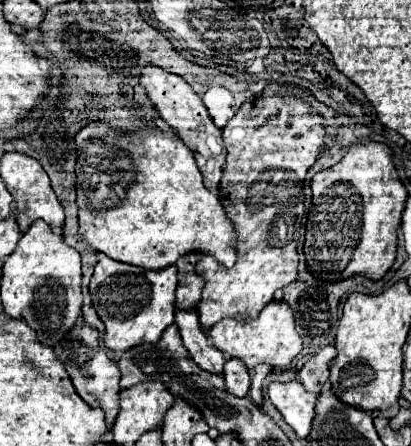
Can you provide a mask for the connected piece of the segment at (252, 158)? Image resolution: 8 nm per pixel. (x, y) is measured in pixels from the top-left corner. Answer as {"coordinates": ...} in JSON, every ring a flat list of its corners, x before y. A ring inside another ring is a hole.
{"coordinates":[[259,97,247,101,237,115,223,129,223,143,227,149,227,165,221,179,221,203,229,221,235,227,235,251,237,261,231,269,219,267,219,263,203,255,195,265,195,271,203,277,205,285,201,301,197,303,199,323,203,331,209,331,217,321,225,317,233,319,255,319,261,309,273,301,273,293,297,279,297,243,305,227,305,205,303,205,303,181,307,169,317,161,323,149,325,129,323,119,311,115,311,105,297,97]]}

